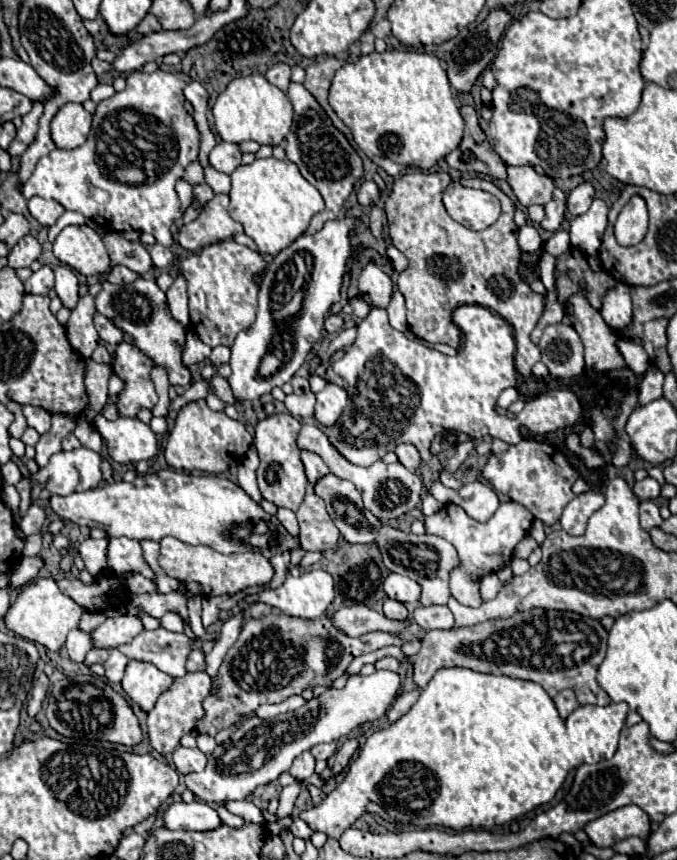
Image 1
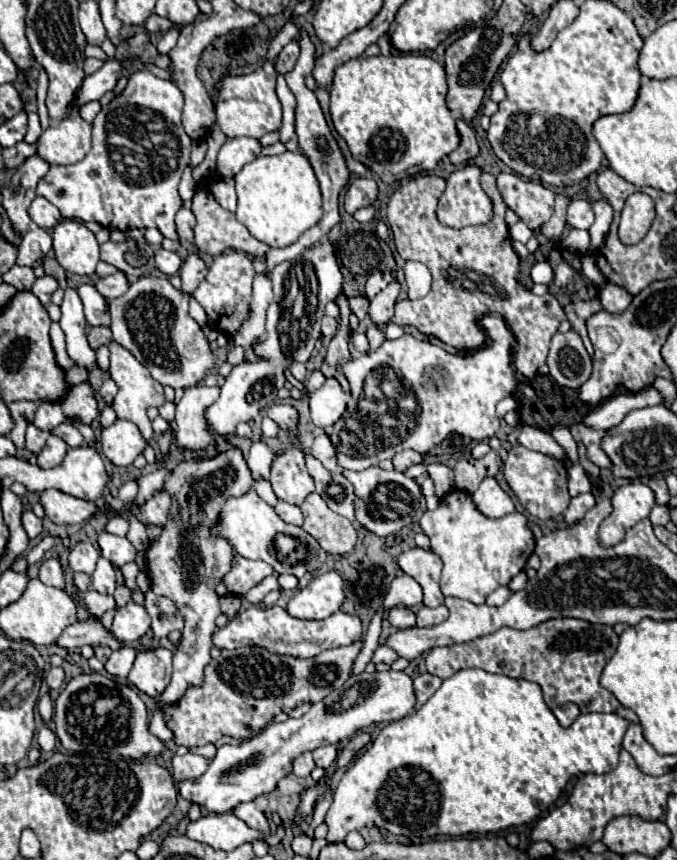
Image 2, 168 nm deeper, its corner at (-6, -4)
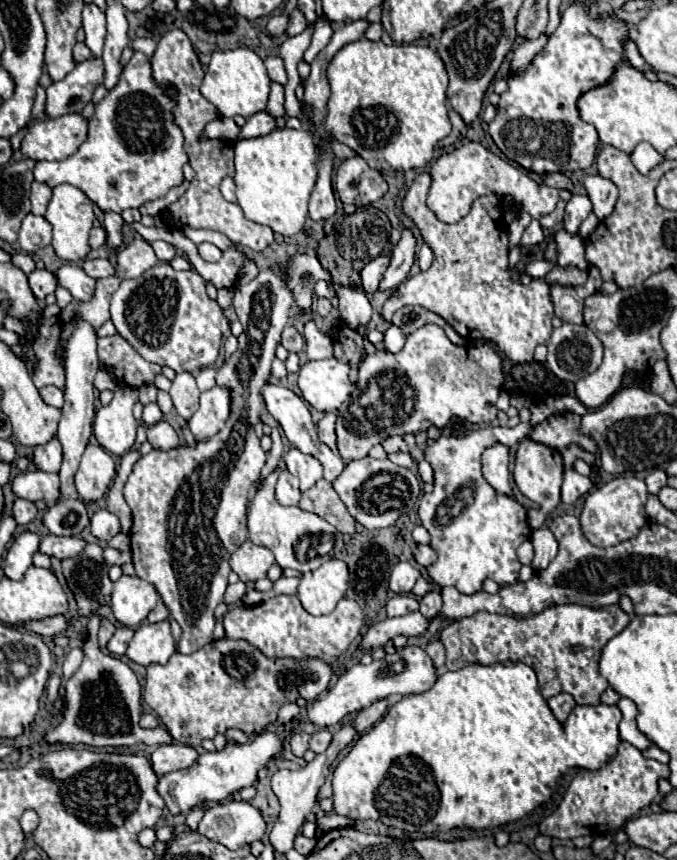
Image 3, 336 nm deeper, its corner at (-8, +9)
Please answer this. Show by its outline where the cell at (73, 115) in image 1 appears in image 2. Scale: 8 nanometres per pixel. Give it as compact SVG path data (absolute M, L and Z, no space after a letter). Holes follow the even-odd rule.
M71 113L63 121L53 125L39 137L39 155L51 165L71 165L81 161L91 149L91 123Z

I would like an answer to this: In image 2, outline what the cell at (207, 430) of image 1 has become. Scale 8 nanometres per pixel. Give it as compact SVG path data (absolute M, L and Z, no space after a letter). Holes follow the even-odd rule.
M195 385L185 389L183 399L177 403L177 431L175 443L183 451L213 451L217 439L207 425L205 409L219 397L219 387Z

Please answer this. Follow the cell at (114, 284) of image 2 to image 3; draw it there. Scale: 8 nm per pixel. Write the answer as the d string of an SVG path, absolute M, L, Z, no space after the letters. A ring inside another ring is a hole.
M85 260L81 268L87 272L87 276L91 276L95 280L107 278L107 276L111 276L115 272L115 268L113 268L113 264L109 260Z

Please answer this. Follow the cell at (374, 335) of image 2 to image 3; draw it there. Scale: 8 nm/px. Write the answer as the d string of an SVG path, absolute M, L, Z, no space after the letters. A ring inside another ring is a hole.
M427 172L419 174L405 194L403 210L415 222L415 226L419 228L425 244L433 250L433 254L435 254L433 266L425 272L409 276L407 282L403 282L395 290L395 294L385 302L383 318L391 320L393 312L399 310L401 306L407 306L407 304L423 306L423 308L439 314L449 326L453 326L453 330L459 336L463 336L467 340L481 340L481 338L489 340L489 342L497 344L499 350L517 364L531 362L535 348L549 340L551 330L553 330L551 318L555 314L553 314L553 304L551 304L551 296L549 296L549 284L543 278L533 280L527 286L523 286L519 282L513 282L511 276L509 276L509 260L507 260L509 232L507 232L507 222L503 218L503 210L501 210L501 200L493 194L481 196L479 200L475 200L471 212L461 222L445 224L445 222L437 220L437 216L425 204L429 184L431 184L431 176Z

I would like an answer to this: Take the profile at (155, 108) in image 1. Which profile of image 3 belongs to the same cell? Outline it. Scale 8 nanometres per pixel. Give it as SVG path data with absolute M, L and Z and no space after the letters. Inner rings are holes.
M135 52L129 64L123 68L119 84L107 92L107 96L95 106L95 116L89 120L89 134L75 154L57 162L37 162L35 180L49 184L51 188L63 182L69 182L81 188L93 204L103 212L123 212L127 208L139 208L147 200L163 198L169 188L183 182L183 164L187 162L187 152L183 150L183 134L173 124L173 100L153 82L149 58L141 52Z

